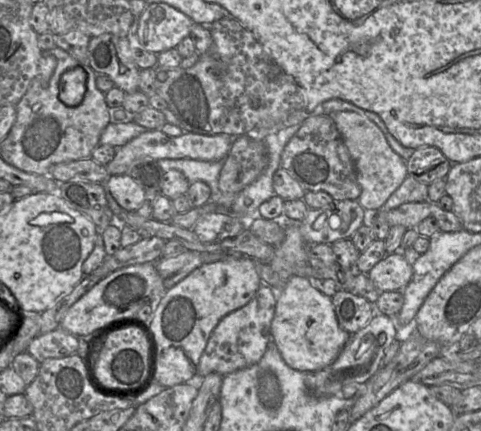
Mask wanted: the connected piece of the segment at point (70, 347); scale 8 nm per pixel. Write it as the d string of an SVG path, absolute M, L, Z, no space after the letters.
M57 329L35 337L26 352L38 363L50 358L62 358L76 354L78 338L66 330Z

